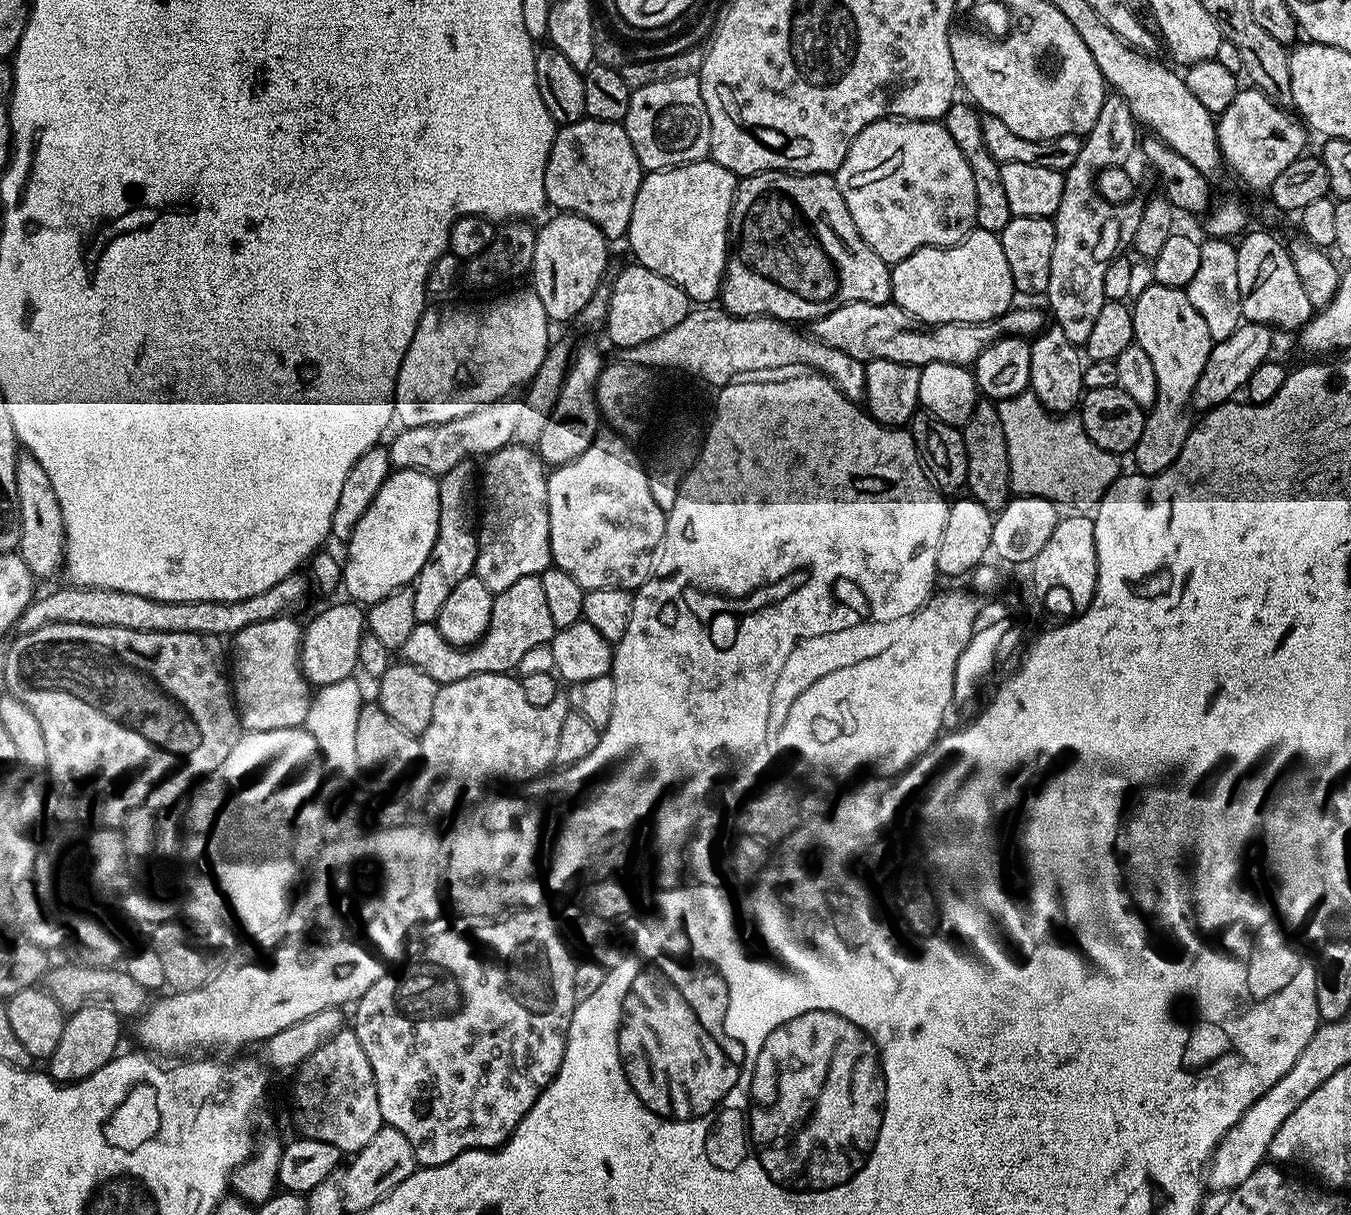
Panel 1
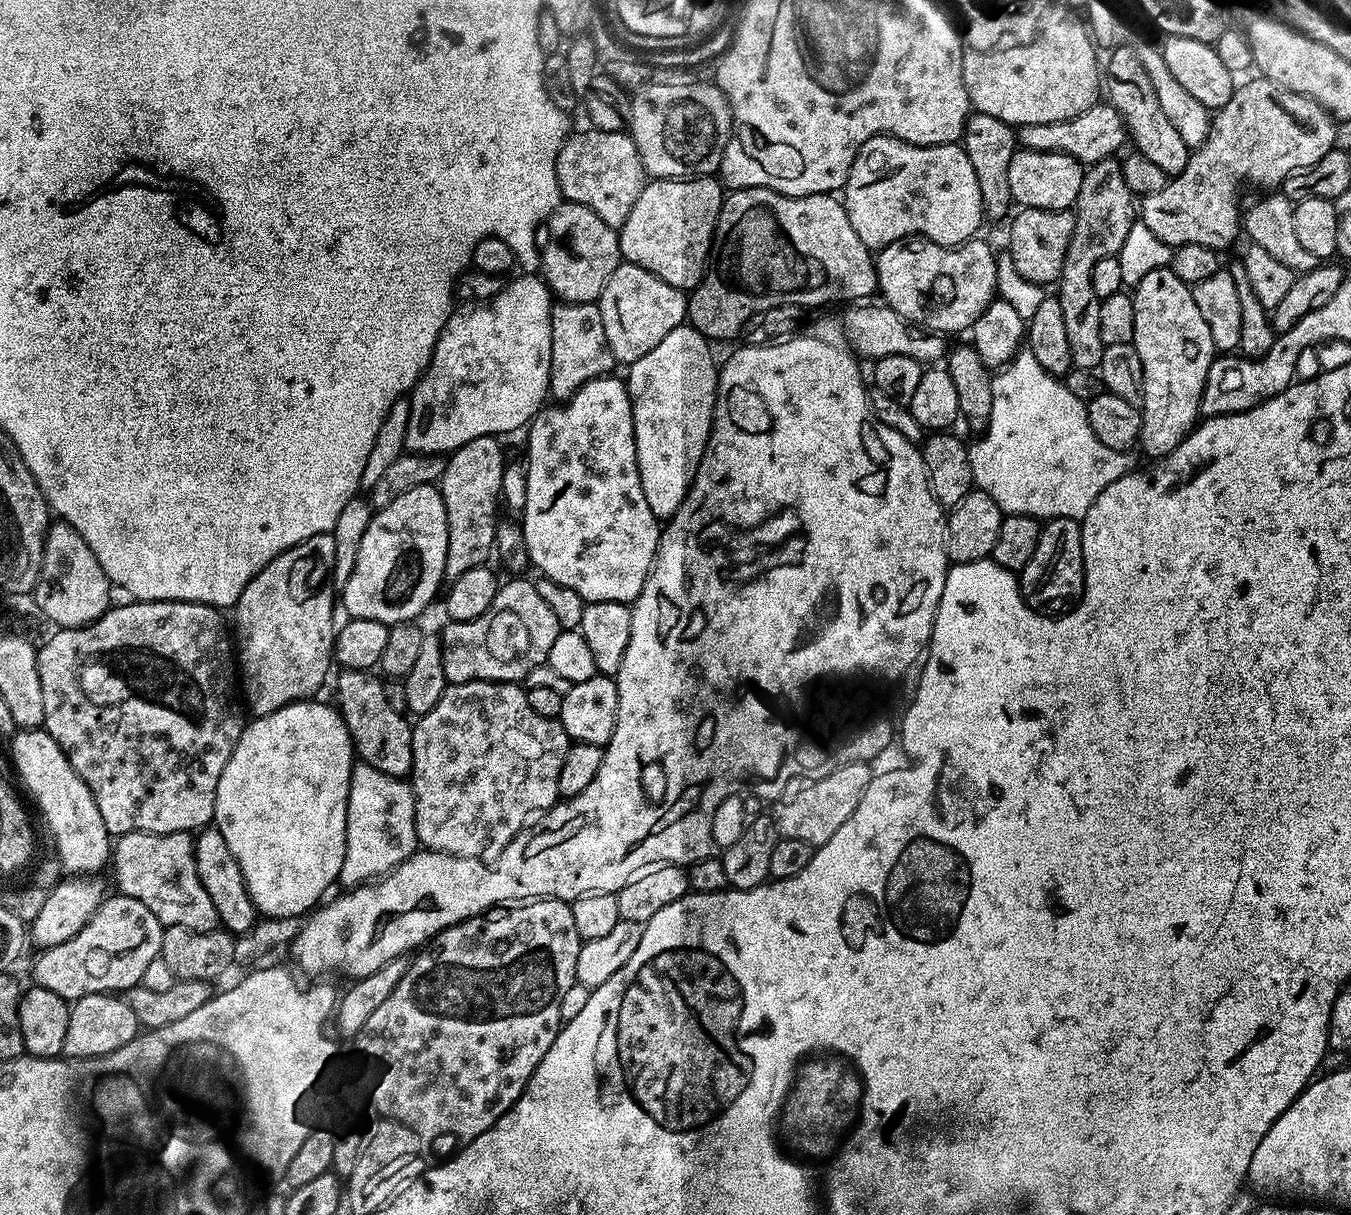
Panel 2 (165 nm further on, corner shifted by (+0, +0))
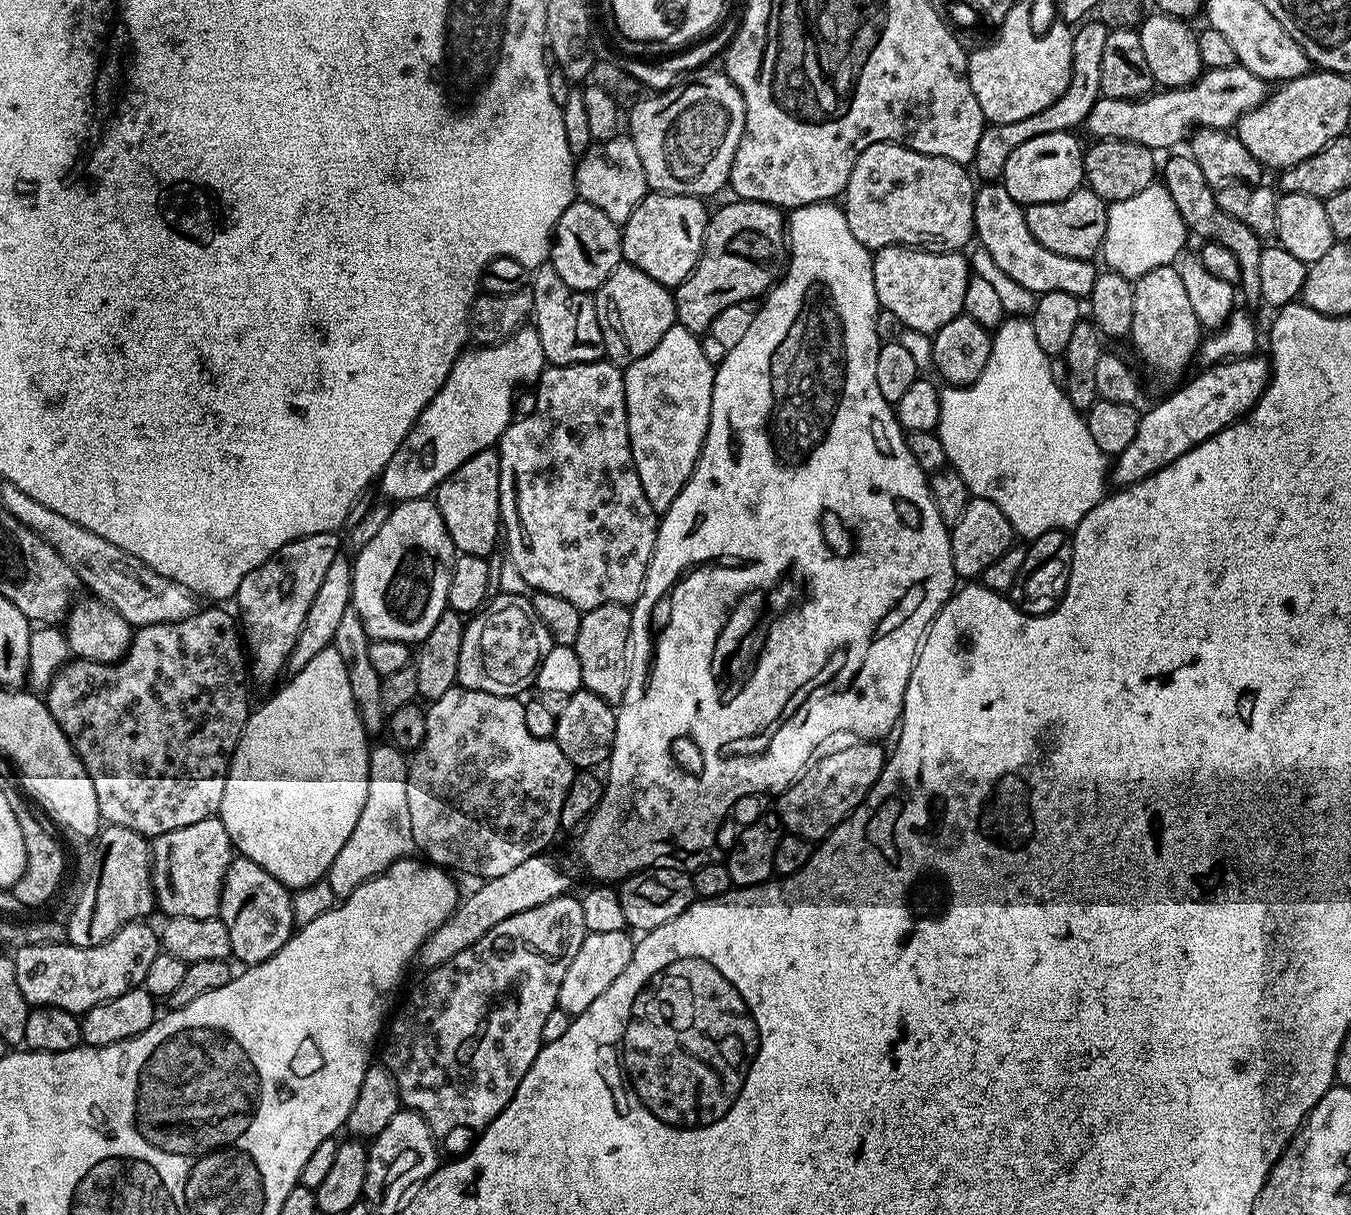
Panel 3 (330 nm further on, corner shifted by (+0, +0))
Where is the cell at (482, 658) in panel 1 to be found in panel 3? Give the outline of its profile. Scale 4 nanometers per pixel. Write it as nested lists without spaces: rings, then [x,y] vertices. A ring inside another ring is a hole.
[[[500,592],[491,597],[479,612],[465,623],[462,634],[462,651],[458,654],[457,685],[470,690],[482,690],[486,694],[519,697],[520,692],[531,689],[536,682],[536,668],[544,653],[552,649],[550,634],[544,631],[538,614],[534,614],[534,606],[528,596],[515,596]]]

